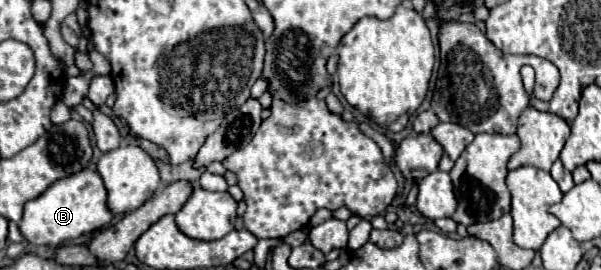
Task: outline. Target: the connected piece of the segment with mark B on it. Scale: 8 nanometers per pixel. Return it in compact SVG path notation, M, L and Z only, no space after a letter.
M83 168L71 176L53 182L35 200L29 200L25 204L19 230L23 238L31 244L59 246L67 240L75 240L97 228L105 228L111 224L111 220L113 212L107 208L107 190L103 186L101 176L89 168Z

